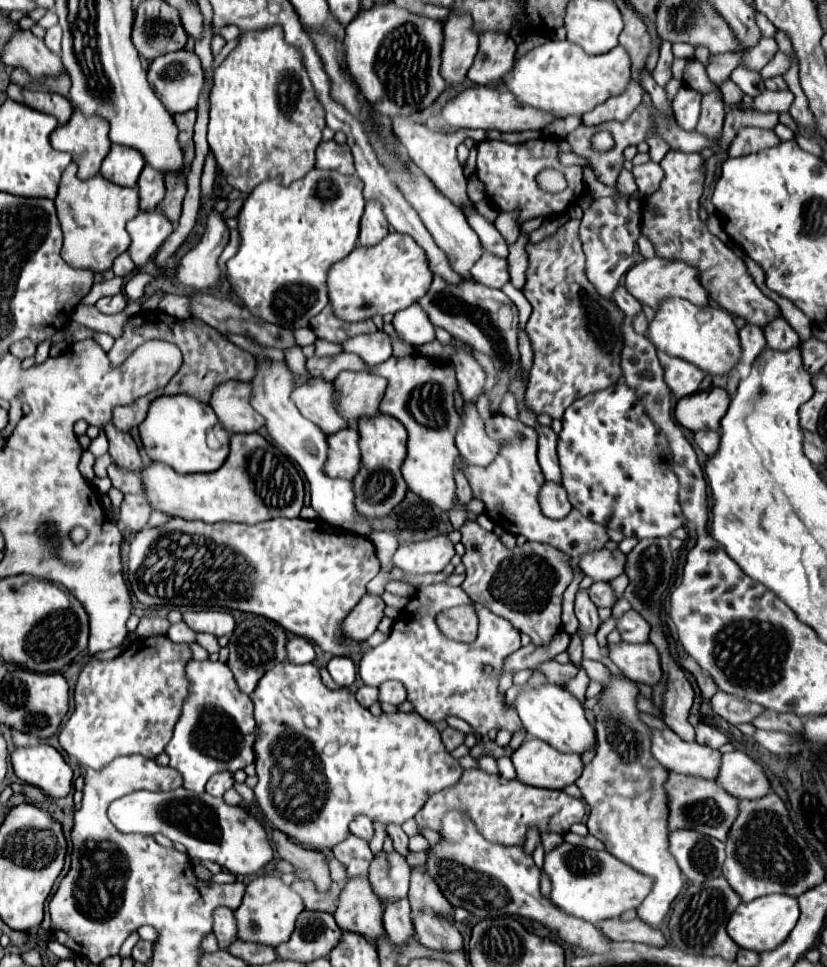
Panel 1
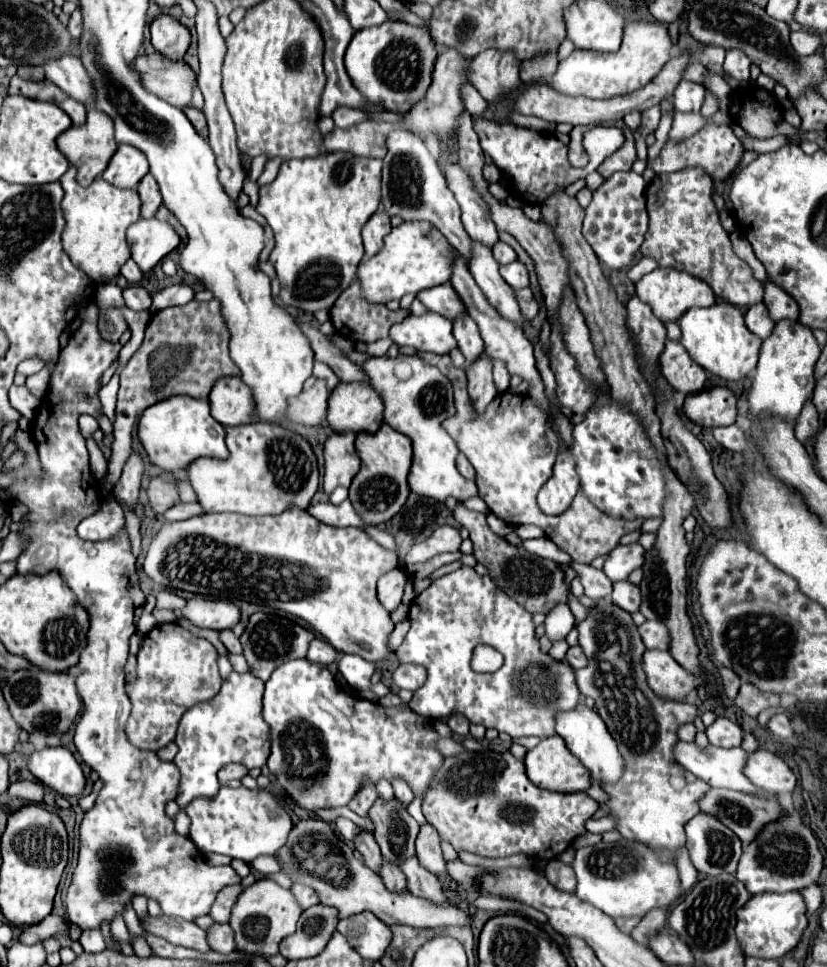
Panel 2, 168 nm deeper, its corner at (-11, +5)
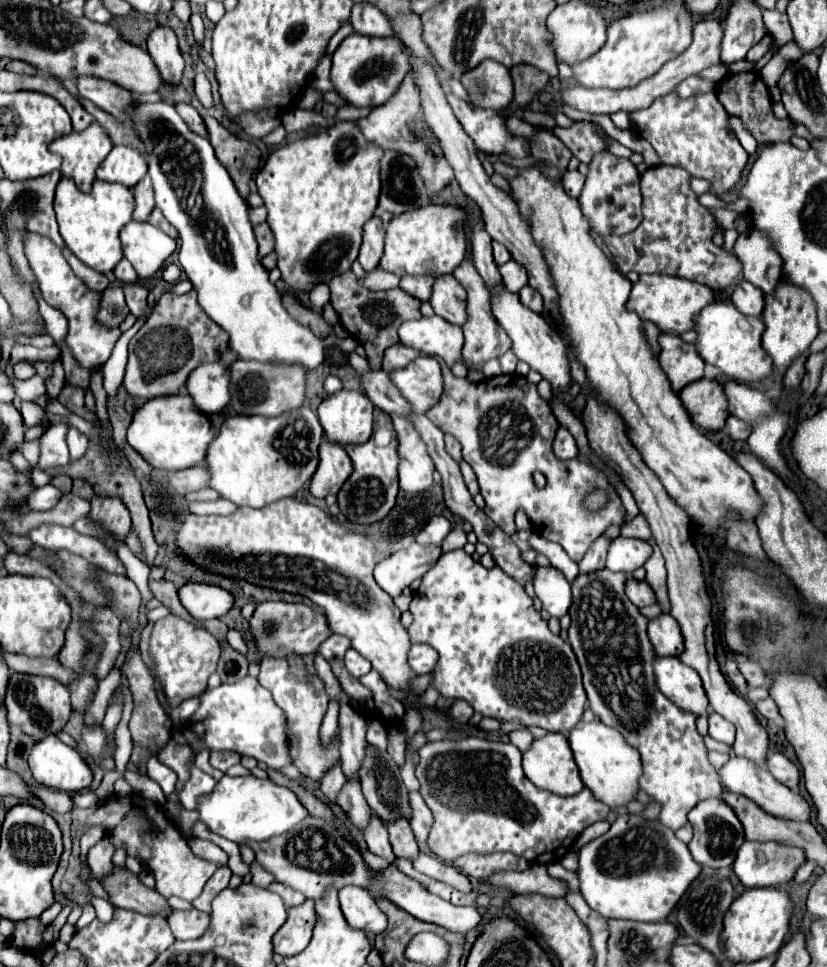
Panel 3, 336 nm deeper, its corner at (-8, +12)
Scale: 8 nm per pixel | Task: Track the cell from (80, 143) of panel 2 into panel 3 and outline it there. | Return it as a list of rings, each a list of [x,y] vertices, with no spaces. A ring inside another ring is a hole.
[[[91,122],[81,132],[71,130],[69,134],[59,136],[49,144],[51,152],[63,156],[61,174],[73,178],[81,192],[91,190],[95,170],[111,152],[111,148],[111,138],[97,122]]]

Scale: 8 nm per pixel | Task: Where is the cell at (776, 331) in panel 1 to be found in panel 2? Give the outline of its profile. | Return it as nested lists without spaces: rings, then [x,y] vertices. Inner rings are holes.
[[[768,279],[762,283],[762,287],[764,287],[764,305],[768,307],[770,317],[774,321],[798,319],[798,303],[794,303],[794,299],[780,285]]]

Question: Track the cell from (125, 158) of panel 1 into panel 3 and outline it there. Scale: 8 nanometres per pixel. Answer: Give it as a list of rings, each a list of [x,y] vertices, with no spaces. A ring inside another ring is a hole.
[[[115,146],[111,156],[97,168],[97,178],[105,182],[119,182],[133,188],[147,174],[147,158],[131,146]]]

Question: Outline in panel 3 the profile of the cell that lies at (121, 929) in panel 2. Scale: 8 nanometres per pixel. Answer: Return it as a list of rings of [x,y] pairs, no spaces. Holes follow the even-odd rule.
[[[107,835],[88,852],[87,862],[96,880],[101,883],[103,878],[112,870],[112,857],[115,849]]]

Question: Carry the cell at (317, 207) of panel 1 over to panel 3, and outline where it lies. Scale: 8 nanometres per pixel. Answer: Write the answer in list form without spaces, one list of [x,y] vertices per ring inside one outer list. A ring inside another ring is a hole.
[[[337,122],[333,124],[331,128],[323,130],[321,134],[315,134],[315,136],[309,136],[309,138],[301,138],[301,140],[295,140],[295,142],[289,142],[285,146],[281,146],[279,150],[275,150],[267,164],[259,170],[257,174],[257,190],[259,190],[259,196],[263,198],[265,202],[265,208],[267,208],[267,224],[271,226],[273,230],[273,236],[275,236],[275,254],[277,254],[277,268],[281,270],[281,280],[287,282],[287,286],[293,290],[293,292],[309,292],[313,290],[317,284],[329,284],[335,276],[341,276],[343,272],[351,270],[351,264],[357,260],[357,254],[359,254],[359,246],[361,246],[361,234],[363,234],[363,224],[371,218],[371,214],[375,212],[377,208],[377,198],[379,198],[379,188],[381,188],[381,182],[379,182],[379,160],[383,156],[383,150],[375,144],[369,144],[367,140],[363,140],[363,134],[359,132],[357,124],[355,122]]]

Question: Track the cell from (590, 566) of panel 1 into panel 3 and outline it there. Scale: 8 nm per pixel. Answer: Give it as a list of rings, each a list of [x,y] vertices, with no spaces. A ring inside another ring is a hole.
[[[619,536],[609,546],[607,568],[611,572],[631,574],[635,568],[643,566],[649,556],[651,556],[651,546],[645,540]]]

